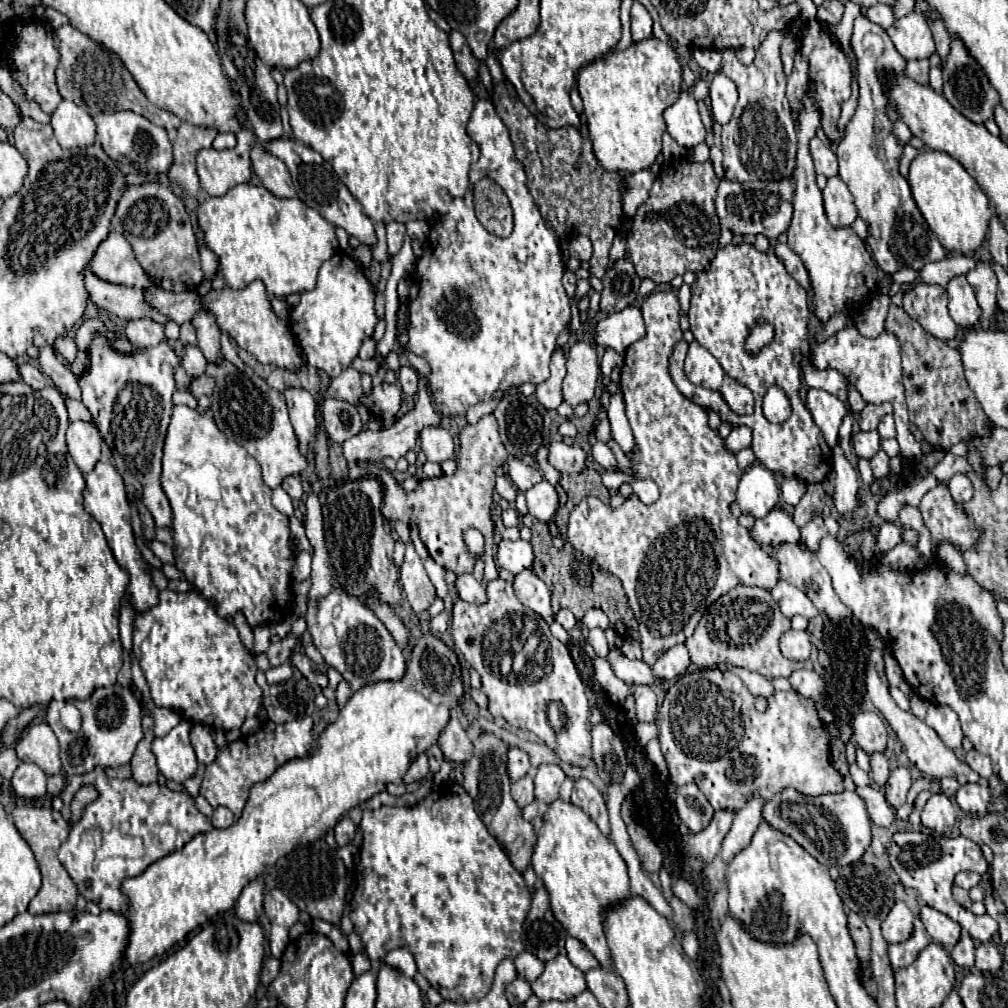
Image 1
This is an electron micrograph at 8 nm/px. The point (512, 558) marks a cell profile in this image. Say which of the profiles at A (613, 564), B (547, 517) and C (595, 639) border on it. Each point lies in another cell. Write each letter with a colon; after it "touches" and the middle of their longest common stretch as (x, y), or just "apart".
A: apart
B: apart
C: apart

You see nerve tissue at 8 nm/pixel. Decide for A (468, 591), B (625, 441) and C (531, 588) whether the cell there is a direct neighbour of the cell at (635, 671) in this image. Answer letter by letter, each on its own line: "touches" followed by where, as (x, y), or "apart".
A: apart
B: apart
C: apart

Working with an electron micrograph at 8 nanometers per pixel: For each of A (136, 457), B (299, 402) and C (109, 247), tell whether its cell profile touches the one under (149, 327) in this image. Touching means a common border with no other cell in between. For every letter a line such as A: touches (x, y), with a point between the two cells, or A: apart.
A: touches (152, 346)
B: apart
C: apart

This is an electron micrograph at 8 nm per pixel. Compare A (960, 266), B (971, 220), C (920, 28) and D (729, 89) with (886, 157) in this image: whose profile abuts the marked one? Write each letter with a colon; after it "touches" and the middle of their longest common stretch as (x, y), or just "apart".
A: touches (934, 261)
B: touches (923, 216)
C: touches (895, 46)
D: apart

